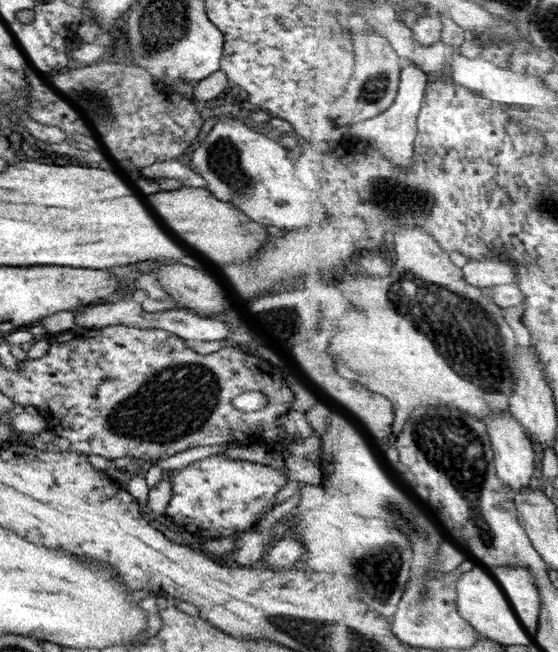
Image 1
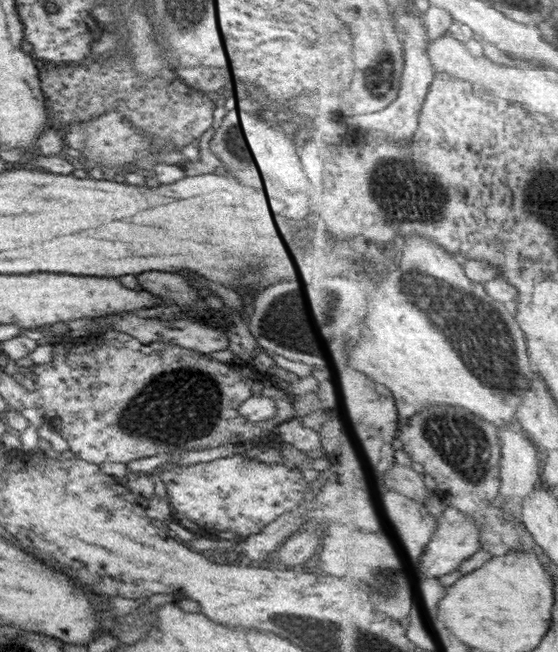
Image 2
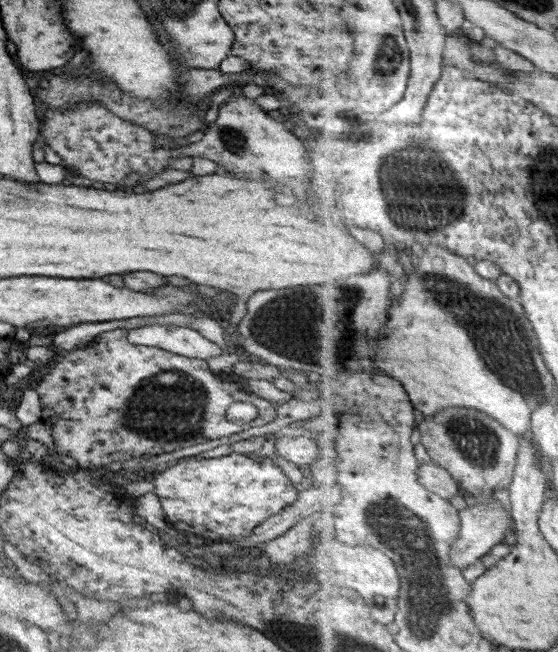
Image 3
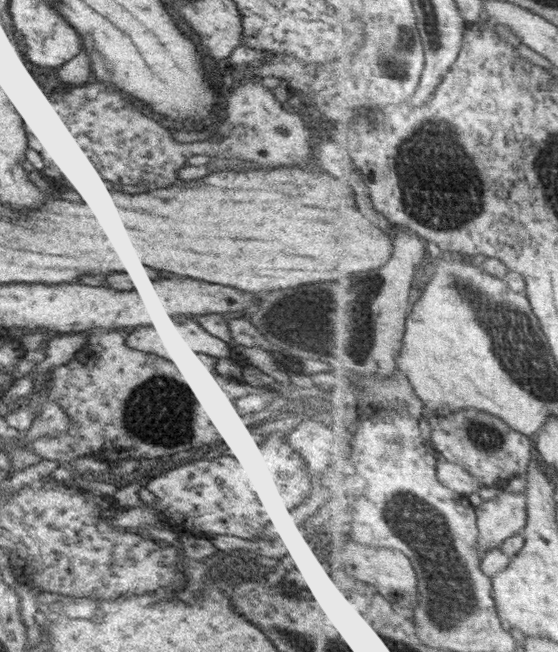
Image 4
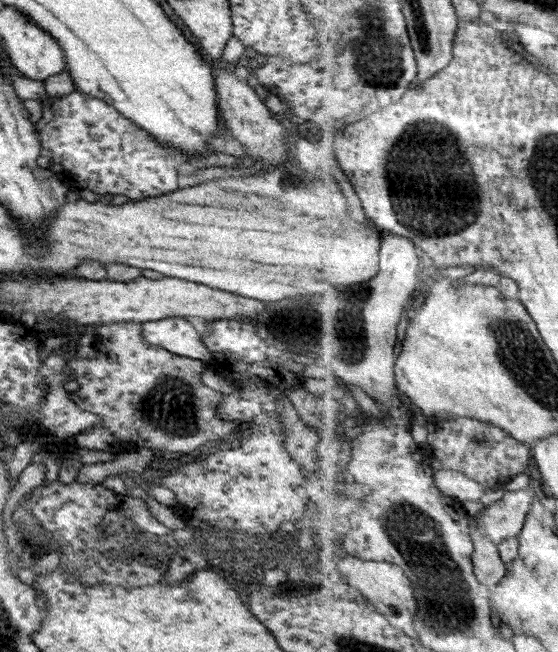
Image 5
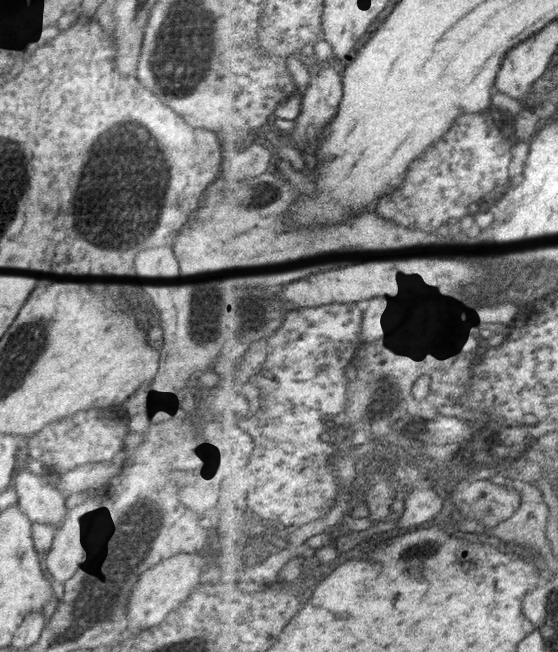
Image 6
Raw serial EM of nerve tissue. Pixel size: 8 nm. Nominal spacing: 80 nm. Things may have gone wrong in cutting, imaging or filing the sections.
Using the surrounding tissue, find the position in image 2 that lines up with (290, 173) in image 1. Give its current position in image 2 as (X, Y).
(295, 165)

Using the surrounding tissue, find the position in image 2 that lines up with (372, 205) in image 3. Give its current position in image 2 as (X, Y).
(363, 208)

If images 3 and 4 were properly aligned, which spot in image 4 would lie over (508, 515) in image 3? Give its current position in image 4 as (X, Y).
(517, 509)

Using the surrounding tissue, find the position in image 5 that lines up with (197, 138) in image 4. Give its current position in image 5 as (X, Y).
(191, 142)

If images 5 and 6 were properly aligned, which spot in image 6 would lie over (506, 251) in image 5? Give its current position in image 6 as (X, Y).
(52, 265)

